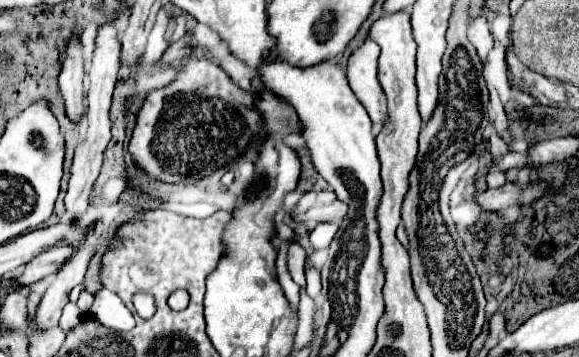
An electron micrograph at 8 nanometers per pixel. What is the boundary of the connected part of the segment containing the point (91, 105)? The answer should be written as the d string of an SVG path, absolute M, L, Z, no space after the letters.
M114 23L102 25L96 31L96 39L94 39L94 53L92 53L92 61L88 67L88 113L86 113L86 121L88 121L88 129L86 129L86 137L84 141L78 143L76 153L74 153L74 161L72 161L72 169L70 169L70 183L68 183L68 193L64 197L64 205L66 205L66 213L70 215L72 223L76 225L76 221L82 219L82 215L88 209L90 203L90 191L94 187L94 181L100 175L100 167L102 167L102 153L106 149L106 145L110 143L112 135L110 135L110 99L112 99L112 91L114 85L118 81L118 71L120 71L120 43L118 43L118 31L114 27Z

